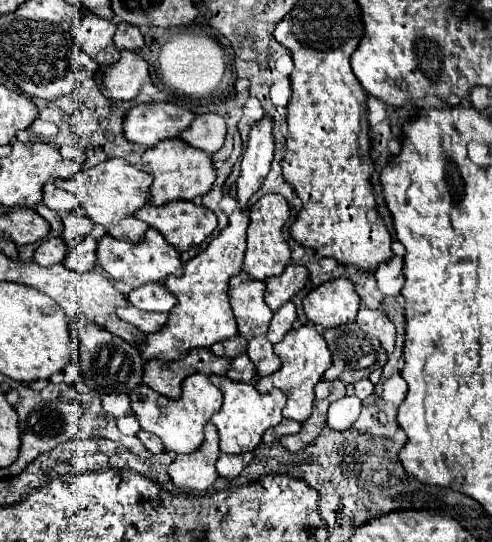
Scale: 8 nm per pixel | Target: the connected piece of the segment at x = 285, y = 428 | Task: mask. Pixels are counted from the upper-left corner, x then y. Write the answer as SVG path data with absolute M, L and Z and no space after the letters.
M282 419L276 427L272 427L272 429L268 429L266 431L266 435L264 435L264 441L274 441L274 439L278 439L278 437L282 437L282 435L296 435L298 431L300 431L300 423L298 421L292 421L292 419Z

